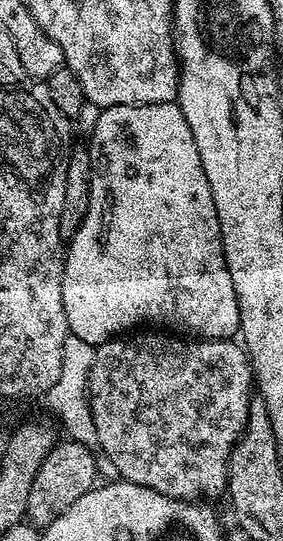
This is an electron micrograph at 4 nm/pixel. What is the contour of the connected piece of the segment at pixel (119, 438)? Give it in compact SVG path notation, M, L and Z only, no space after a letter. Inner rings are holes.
M167 333L151 334L155 335L139 335L136 337L136 339L127 339L131 337L116 337L114 339L108 339L105 343L98 344L98 346L94 348L95 360L92 363L91 371L88 373L87 394L90 398L93 424L96 425L97 433L99 434L98 450L102 452L102 454L107 455L109 460L113 461L117 467L117 473L119 474L120 480L126 481L128 483L136 483L145 489L153 489L157 493L161 493L170 499L186 499L188 501L215 501L211 499L217 498L219 494L222 496L227 490L227 466L231 460L231 450L234 449L236 441L238 441L238 439L241 437L241 433L247 424L247 413L253 398L253 372L251 370L251 360L247 358L246 350L244 350L244 348L240 346L238 342L232 341L231 339L197 339L194 337L172 337Z

